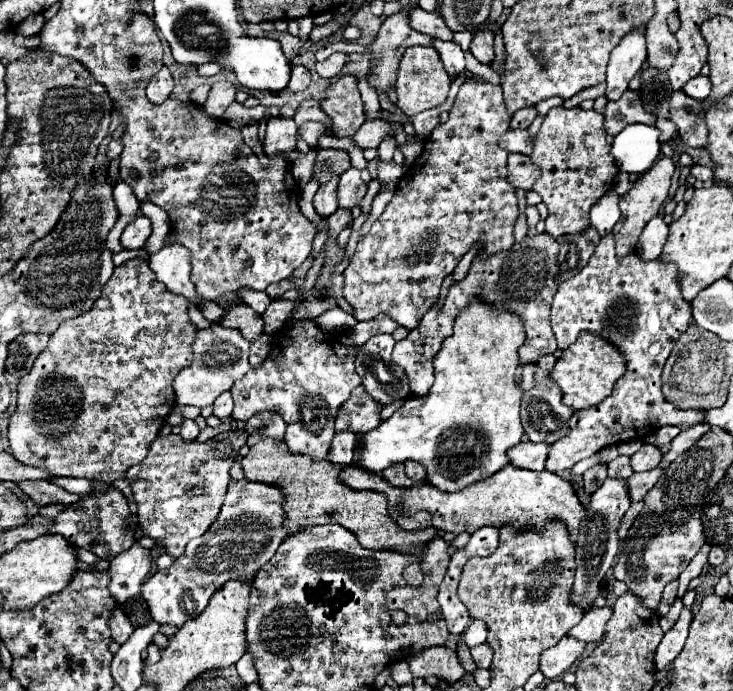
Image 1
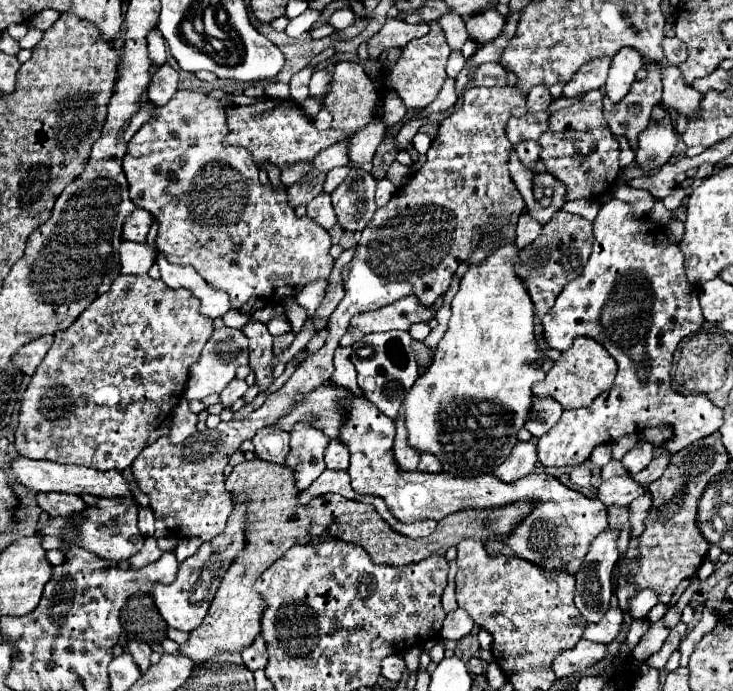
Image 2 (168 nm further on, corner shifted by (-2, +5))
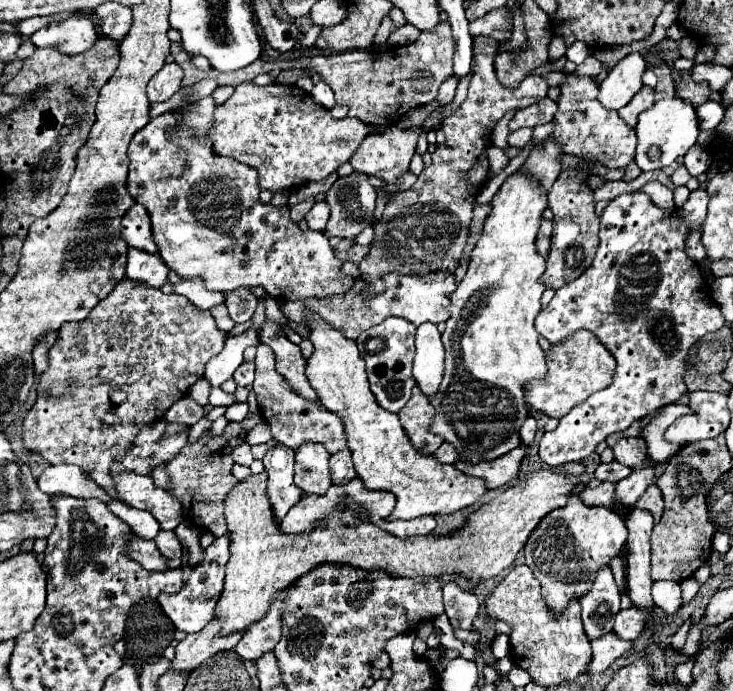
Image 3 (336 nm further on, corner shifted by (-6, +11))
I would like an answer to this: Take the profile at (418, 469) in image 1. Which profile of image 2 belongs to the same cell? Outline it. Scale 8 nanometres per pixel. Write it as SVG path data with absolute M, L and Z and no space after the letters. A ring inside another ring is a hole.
M423 453L417 469L419 471L427 471L427 473L439 473L441 471L441 463L433 453Z

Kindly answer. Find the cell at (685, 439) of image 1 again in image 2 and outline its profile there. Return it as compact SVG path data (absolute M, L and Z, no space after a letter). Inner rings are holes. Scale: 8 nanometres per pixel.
M665 453L663 455L657 455L641 473L633 475L633 479L637 479L637 483L645 483L645 487L647 487L649 483L653 483L657 477L663 475L669 459L671 459L671 455L665 455Z

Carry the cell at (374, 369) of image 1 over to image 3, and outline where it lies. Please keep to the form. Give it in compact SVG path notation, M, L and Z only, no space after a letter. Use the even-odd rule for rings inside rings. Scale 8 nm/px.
M389 317L383 323L379 323L377 327L371 327L367 331L363 331L357 339L355 339L359 353L363 357L363 361L367 363L367 377L371 383L371 391L377 397L377 403L391 411L391 413L399 413L405 403L411 397L411 389L415 385L415 377L413 377L413 357L415 357L415 325L399 319L399 317ZM369 339L381 339L383 347L377 351L369 351L367 349L367 341Z

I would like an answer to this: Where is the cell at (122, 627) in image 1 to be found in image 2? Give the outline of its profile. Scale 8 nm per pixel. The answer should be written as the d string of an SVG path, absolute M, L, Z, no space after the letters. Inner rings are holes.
M129 641L129 653L133 655L133 661L137 663L139 673L143 675L149 669L149 655L151 655L151 647L145 643L137 643L137 641Z

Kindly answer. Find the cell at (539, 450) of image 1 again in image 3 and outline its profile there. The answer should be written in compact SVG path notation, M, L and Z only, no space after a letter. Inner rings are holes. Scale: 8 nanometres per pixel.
M519 445L513 451L493 459L493 461L485 461L481 465L465 465L461 461L457 461L457 469L461 469L467 475L477 475L481 479L485 479L485 483L489 483L489 489L497 489L509 481L513 481L519 475L519 465L527 455L527 445Z

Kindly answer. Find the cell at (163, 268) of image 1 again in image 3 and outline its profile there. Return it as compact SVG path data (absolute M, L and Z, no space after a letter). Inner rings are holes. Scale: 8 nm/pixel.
M195 277L195 279L179 279L179 283L173 285L173 293L187 297L199 309L211 309L215 305L225 303L225 295L219 293L219 291L207 291L205 281L201 281L199 277Z

